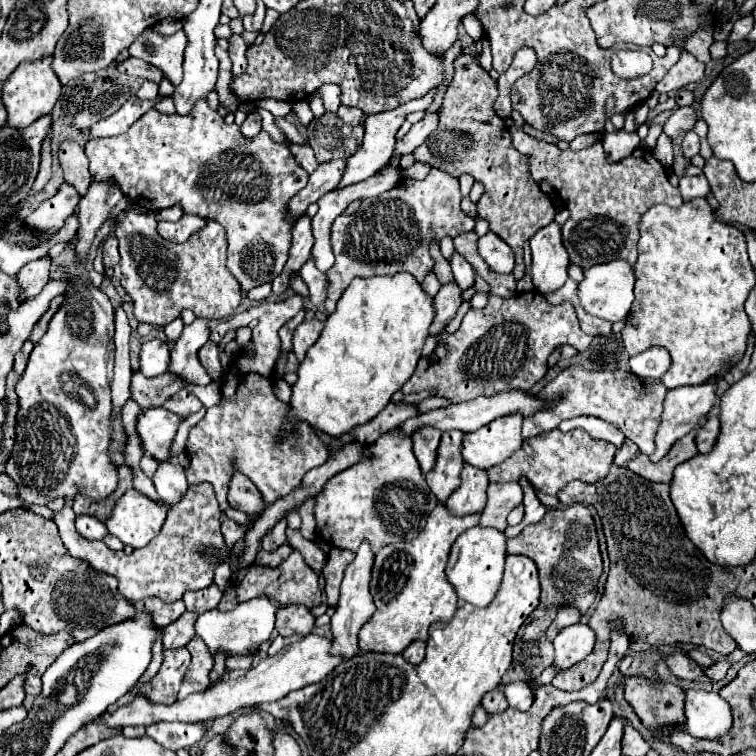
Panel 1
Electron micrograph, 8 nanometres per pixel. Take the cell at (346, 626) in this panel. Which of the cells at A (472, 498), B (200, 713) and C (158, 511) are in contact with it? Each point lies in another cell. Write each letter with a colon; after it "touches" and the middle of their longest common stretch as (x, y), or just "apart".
A: apart
B: touches (335, 652)
C: apart

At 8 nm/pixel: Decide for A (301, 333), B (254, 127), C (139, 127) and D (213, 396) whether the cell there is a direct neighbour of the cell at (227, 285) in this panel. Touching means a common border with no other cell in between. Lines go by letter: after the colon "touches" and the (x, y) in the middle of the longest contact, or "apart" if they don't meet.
A: apart
B: apart
C: touches (226, 251)
D: apart

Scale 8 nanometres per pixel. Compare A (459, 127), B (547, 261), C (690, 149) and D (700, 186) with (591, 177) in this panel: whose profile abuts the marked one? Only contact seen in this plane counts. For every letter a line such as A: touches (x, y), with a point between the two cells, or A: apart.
A: touches (524, 154)
B: touches (564, 245)
C: apart
D: touches (680, 193)

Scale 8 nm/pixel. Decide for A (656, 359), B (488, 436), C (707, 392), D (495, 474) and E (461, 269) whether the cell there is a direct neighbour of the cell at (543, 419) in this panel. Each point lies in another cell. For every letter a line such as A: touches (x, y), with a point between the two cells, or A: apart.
A: touches (643, 378)
B: touches (521, 428)
C: touches (659, 423)
D: touches (540, 433)
E: apart

